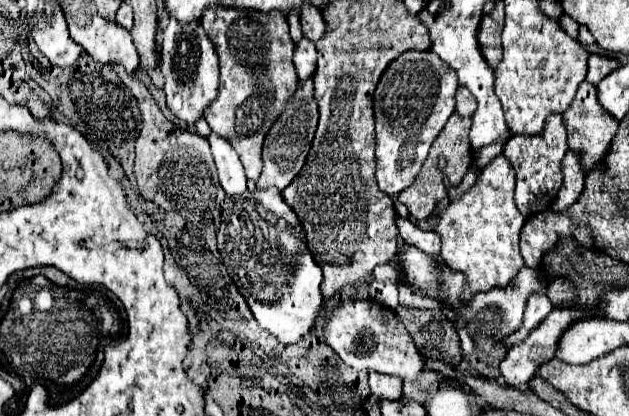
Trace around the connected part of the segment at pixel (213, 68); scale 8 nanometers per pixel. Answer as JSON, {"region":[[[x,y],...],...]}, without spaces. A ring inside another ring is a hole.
{"region":[[[175,17],[169,19],[169,25],[163,31],[161,43],[161,73],[165,77],[165,93],[167,107],[171,113],[189,125],[195,125],[199,117],[203,117],[203,109],[217,97],[219,87],[219,57],[207,33],[201,31],[199,23],[181,25]]]}

